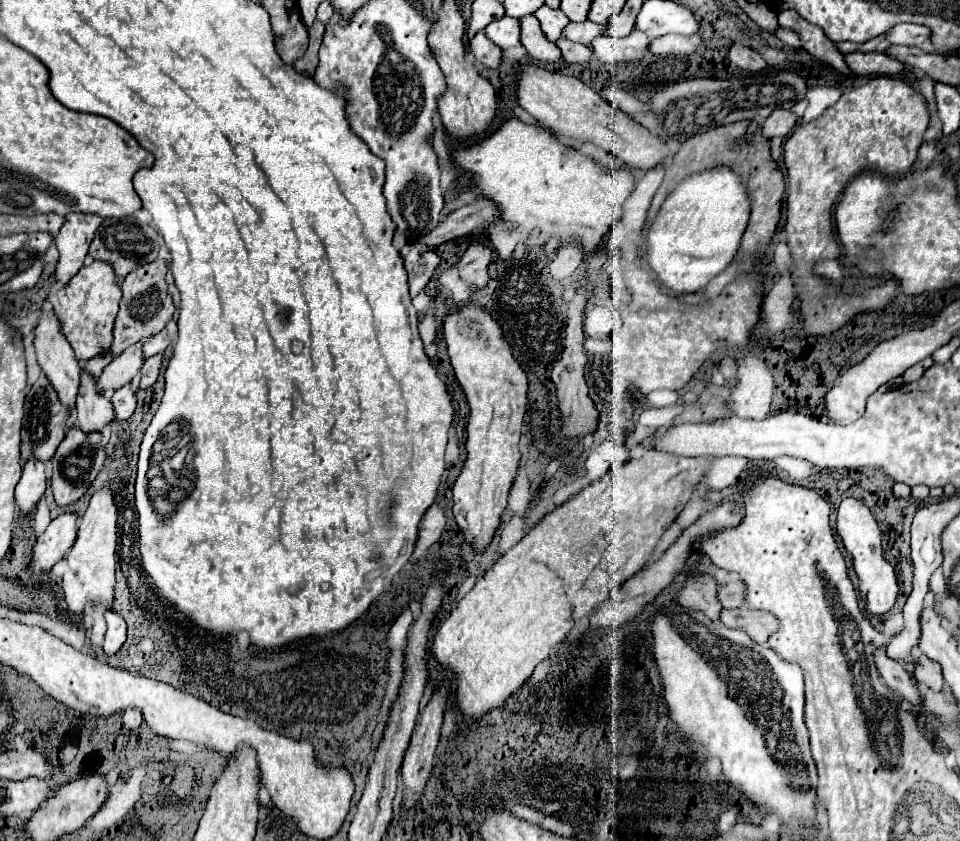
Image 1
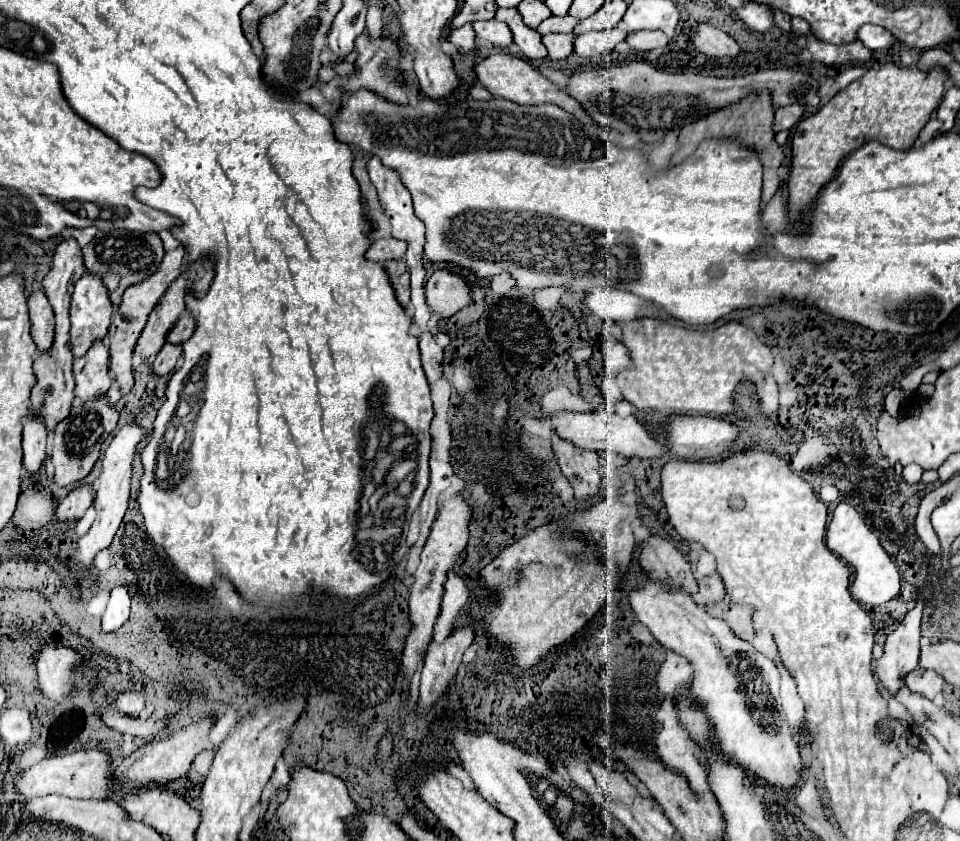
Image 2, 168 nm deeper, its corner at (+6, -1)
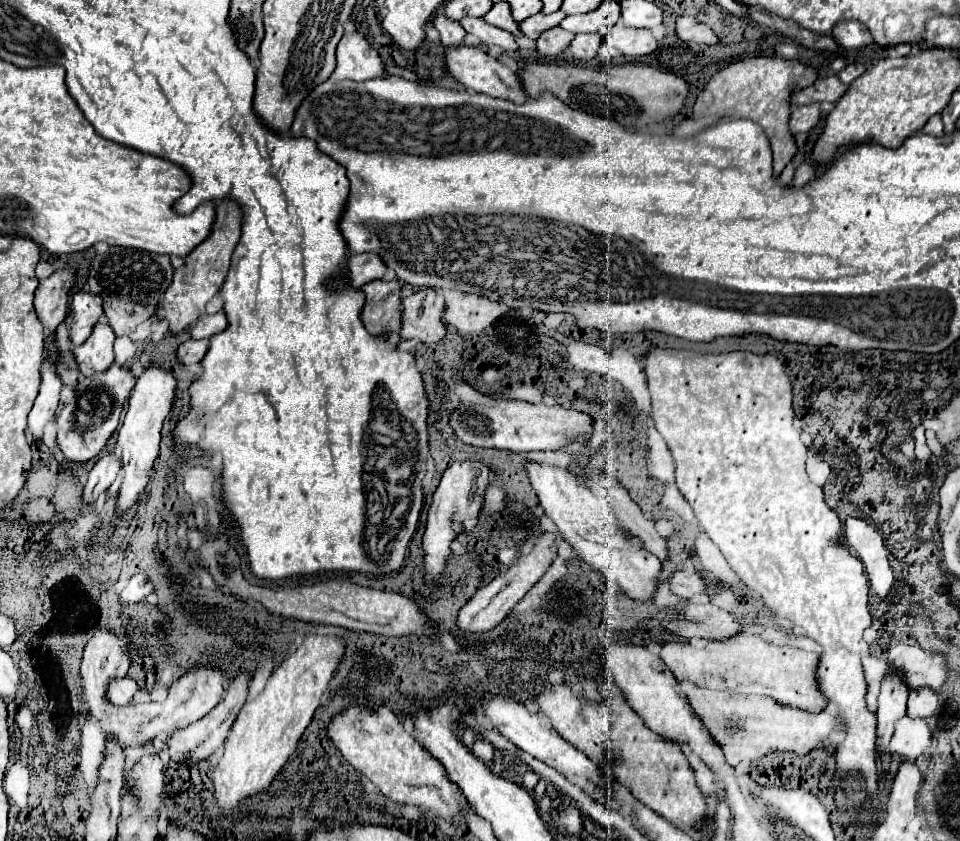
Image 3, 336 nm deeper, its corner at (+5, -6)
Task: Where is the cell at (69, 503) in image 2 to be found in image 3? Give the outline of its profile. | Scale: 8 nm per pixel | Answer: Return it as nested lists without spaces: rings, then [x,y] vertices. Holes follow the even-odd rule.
[[[104,455],[90,471],[88,481],[82,489],[82,501],[86,505],[94,503],[114,481],[118,475],[120,467],[118,467],[118,459],[114,455]]]

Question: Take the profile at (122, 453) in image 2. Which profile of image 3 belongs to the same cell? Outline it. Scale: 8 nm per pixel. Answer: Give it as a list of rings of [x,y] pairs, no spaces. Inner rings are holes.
[[[156,367],[146,369],[134,387],[124,425],[120,427],[118,437],[116,437],[118,441],[116,441],[116,451],[114,451],[120,459],[122,473],[124,473],[120,487],[118,487],[118,497],[116,497],[116,517],[124,517],[124,513],[128,513],[138,503],[140,493],[144,491],[144,487],[148,483],[146,473],[152,469],[152,463],[158,455],[160,429],[162,429],[162,423],[172,407],[174,389],[176,389],[174,377],[162,369],[156,369]]]

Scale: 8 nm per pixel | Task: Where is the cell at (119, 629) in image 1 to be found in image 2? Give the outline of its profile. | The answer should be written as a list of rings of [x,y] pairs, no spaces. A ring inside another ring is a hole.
[[[117,586],[111,594],[111,600],[105,608],[103,614],[103,630],[113,632],[125,624],[129,618],[129,608],[131,608],[131,594],[127,586]]]

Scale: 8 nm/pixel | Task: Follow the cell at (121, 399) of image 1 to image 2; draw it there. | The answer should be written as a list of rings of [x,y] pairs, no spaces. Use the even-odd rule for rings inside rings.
[[[179,244],[175,250],[167,252],[159,270],[147,278],[141,284],[131,286],[125,294],[123,294],[123,304],[117,308],[117,312],[113,314],[113,322],[109,328],[109,352],[111,352],[111,370],[117,376],[117,382],[123,390],[123,394],[127,394],[133,388],[133,370],[131,370],[131,358],[133,358],[133,348],[137,344],[137,338],[143,330],[143,326],[147,324],[149,312],[153,310],[153,306],[159,302],[159,298],[165,294],[165,290],[169,288],[169,284],[181,274],[183,270],[183,258],[185,258],[185,248]]]

